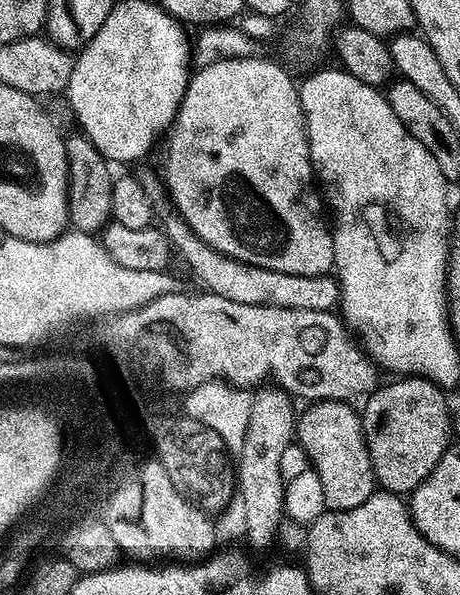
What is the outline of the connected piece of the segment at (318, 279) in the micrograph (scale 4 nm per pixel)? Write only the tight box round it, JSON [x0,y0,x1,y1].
[161,209,339,311]

